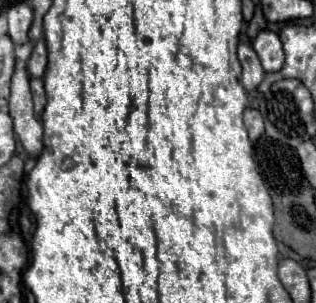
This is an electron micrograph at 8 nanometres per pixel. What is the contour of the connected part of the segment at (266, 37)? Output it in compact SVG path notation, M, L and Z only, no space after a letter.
M259 32L259 36L251 42L253 50L257 52L265 72L277 72L283 62L285 62L285 54L283 54L283 46L281 46L281 40L275 32Z

